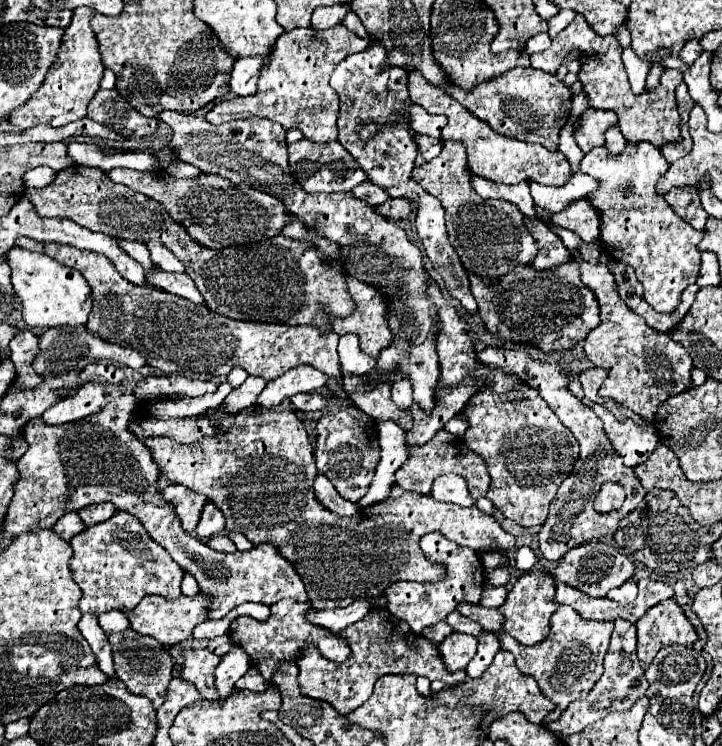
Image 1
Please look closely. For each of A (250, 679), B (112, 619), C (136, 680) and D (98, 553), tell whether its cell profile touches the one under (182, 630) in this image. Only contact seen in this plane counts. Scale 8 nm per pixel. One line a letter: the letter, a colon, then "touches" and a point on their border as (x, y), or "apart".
A: apart
B: touches (127, 619)
C: touches (149, 636)
D: touches (150, 595)

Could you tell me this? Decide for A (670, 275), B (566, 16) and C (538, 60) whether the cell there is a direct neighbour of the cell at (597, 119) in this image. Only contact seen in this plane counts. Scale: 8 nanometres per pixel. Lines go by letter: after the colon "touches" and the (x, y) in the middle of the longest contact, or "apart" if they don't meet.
A: touches (593, 148)
B: apart
C: touches (606, 109)

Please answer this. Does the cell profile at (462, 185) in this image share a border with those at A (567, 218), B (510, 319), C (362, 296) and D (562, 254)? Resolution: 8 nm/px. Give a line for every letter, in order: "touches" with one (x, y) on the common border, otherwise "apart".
A: apart
B: touches (499, 276)
C: apart
D: touches (532, 238)

